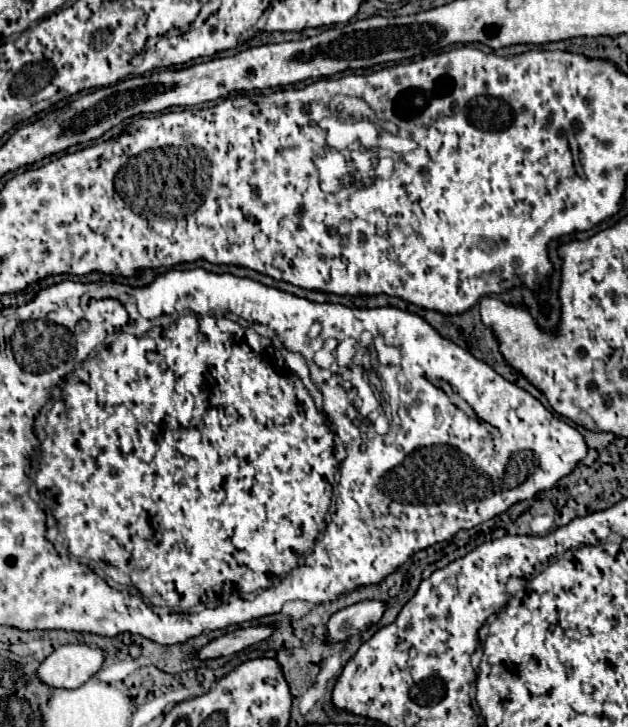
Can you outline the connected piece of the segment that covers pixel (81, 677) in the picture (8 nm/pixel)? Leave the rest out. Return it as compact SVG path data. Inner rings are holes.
M86 643L62 645L42 661L38 677L52 687L76 689L102 669L104 657L100 647L90 647Z

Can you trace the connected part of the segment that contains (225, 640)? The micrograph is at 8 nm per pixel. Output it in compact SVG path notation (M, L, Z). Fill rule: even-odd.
M256 625L256 627L240 627L232 633L224 633L218 639L210 641L202 651L200 651L200 659L214 659L220 655L232 655L238 653L258 641L268 639L274 633L274 625Z

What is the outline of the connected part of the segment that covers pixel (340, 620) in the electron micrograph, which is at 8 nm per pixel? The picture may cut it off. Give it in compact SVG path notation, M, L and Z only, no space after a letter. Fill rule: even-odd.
M366 599L340 609L328 621L328 641L344 641L366 631L370 625L380 621L384 611L386 603L380 599Z

